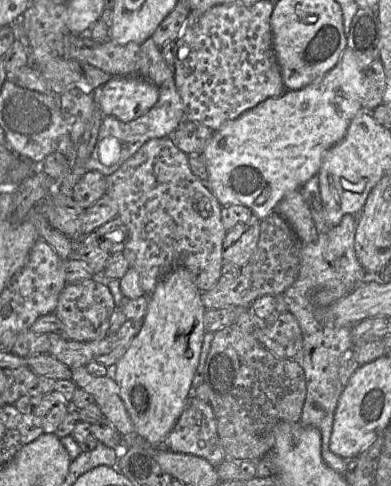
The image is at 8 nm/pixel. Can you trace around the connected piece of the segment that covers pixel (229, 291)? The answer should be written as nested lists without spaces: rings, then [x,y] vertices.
[[[273,211],[260,222],[260,236],[257,247],[249,261],[240,268],[236,278],[221,276],[210,290],[202,292],[201,299],[206,309],[219,309],[228,306],[251,308],[257,298],[264,295],[283,294],[297,279],[300,269],[302,242],[289,223]]]

